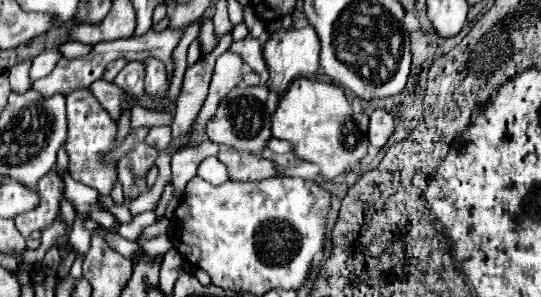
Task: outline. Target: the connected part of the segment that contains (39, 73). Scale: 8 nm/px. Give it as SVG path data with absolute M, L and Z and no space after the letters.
M48 49L48 51L42 51L36 59L32 60L30 68L30 79L32 82L43 78L44 75L48 75L48 71L52 71L52 67L56 67L56 63L60 61L60 57L64 57L58 49Z

